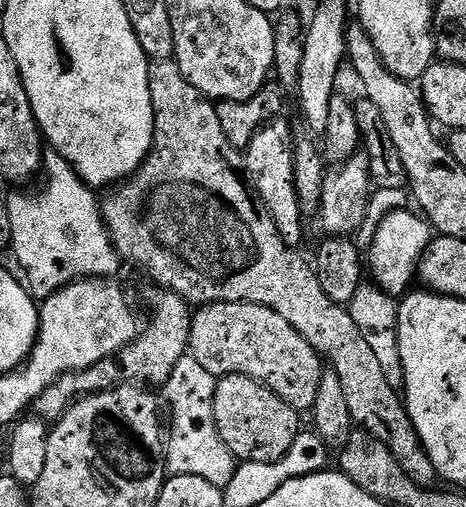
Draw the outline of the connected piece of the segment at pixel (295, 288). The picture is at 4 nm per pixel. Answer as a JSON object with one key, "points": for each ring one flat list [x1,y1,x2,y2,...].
{"points":[[176,61,153,62,149,67,149,79,155,108,153,147,144,164,124,182,112,187,101,202,109,239,122,263,138,266,154,282,154,287,170,290,193,308,216,302,250,302,279,312,279,316,315,348,328,369,339,376,354,427,386,446,417,486,436,487,439,482,437,469,421,446,402,395,387,384,379,360,367,345,367,339,360,334,348,309,324,292,314,263,309,263,300,254,300,249,288,246,283,236,279,236,279,228,275,228,267,204,263,204,245,176,242,151,236,150,231,140,227,140,227,132,223,132,223,124,219,124,216,105,201,94,199,88,187,84,187,76,179,72]]}

